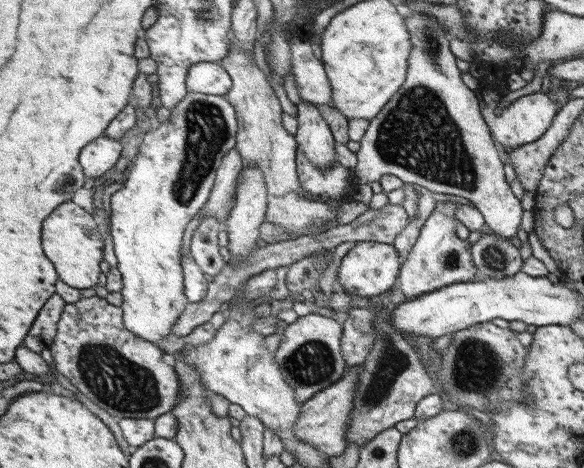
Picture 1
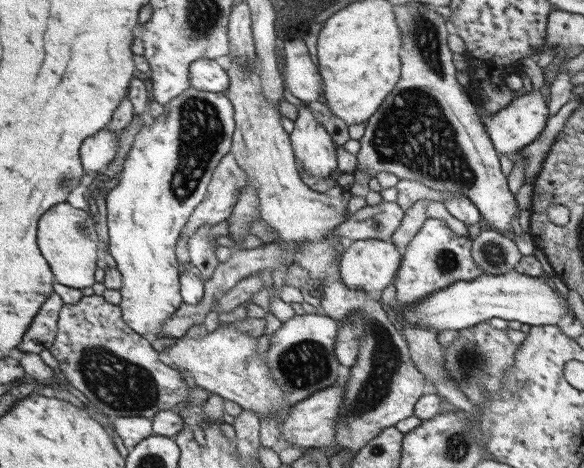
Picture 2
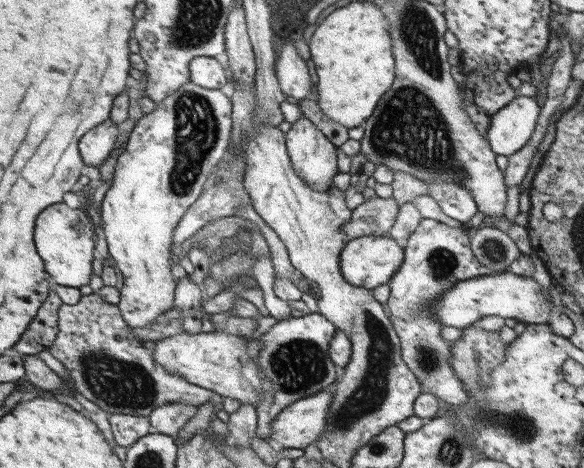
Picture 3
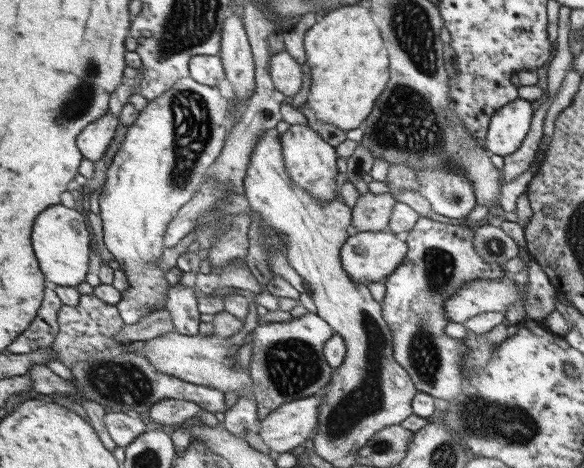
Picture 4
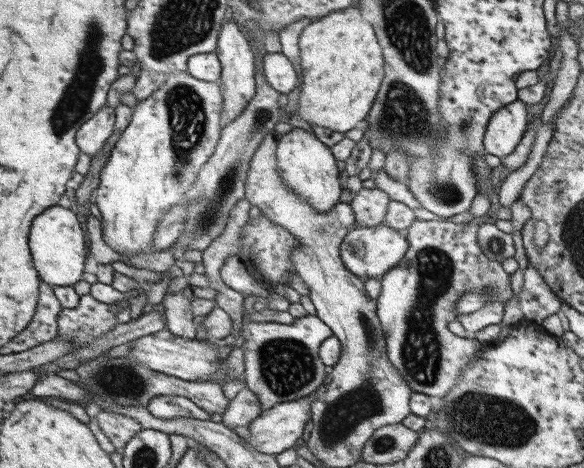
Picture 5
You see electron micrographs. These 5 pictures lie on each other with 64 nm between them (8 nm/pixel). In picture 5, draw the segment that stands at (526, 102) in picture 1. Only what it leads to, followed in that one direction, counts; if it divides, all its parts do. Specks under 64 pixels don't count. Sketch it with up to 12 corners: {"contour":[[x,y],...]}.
{"contour":[[516,100],[492,116],[486,153],[514,152],[529,127]]}

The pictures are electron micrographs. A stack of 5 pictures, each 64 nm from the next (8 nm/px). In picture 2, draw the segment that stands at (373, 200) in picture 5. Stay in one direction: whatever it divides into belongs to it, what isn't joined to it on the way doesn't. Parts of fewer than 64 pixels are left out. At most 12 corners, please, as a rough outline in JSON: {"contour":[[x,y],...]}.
{"contour":[[397,202],[366,206],[334,230],[344,242],[391,240],[404,218]]}

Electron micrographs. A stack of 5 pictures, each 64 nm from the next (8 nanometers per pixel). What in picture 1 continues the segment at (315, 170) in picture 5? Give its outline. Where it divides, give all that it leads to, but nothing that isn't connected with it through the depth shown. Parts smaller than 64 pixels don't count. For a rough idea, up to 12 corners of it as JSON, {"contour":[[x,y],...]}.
{"contour":[[303,100],[296,136],[318,168],[333,167],[330,125],[316,105]]}

